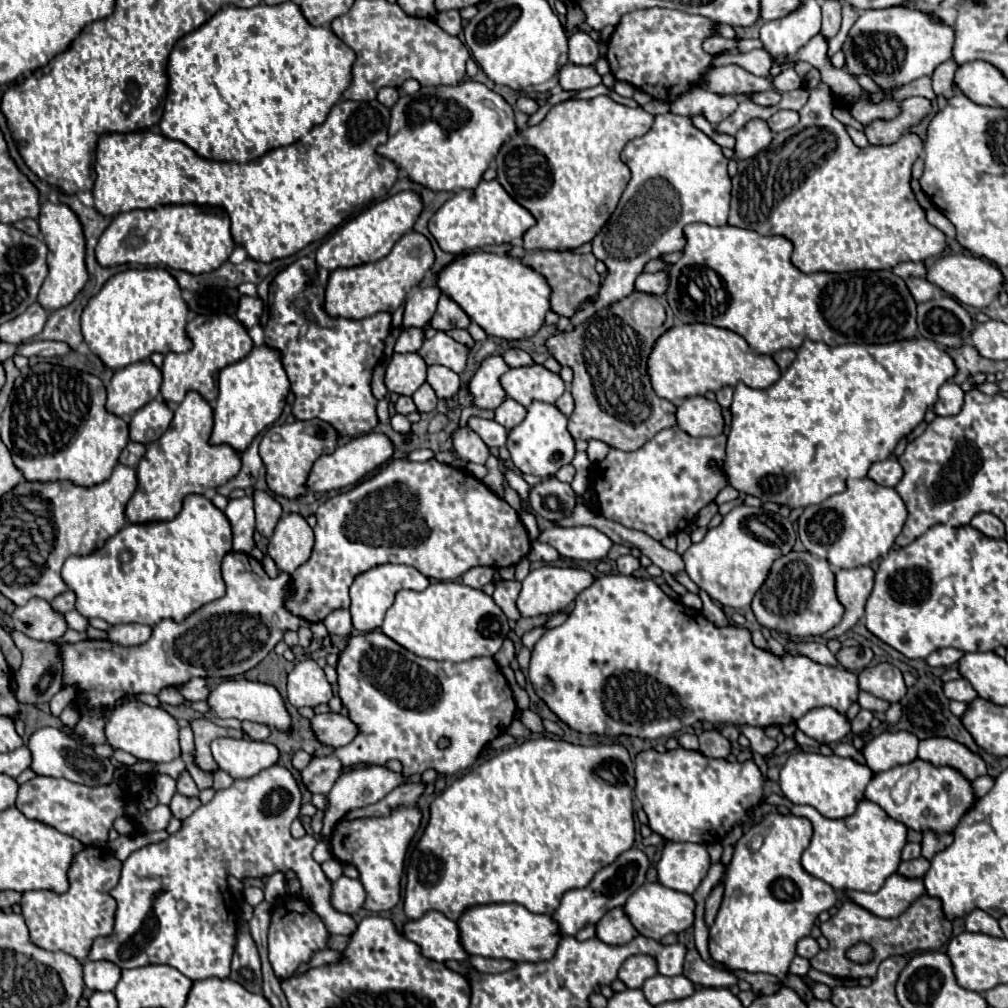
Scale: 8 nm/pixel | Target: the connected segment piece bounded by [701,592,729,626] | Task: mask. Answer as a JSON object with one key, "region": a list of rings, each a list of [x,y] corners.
{"region":[[[701,592],[701,598],[703,598],[703,608],[701,608],[703,616],[705,616],[707,620],[711,620],[715,626],[729,626],[729,620],[727,620],[727,616],[723,614],[723,610],[721,610],[705,592]]]}

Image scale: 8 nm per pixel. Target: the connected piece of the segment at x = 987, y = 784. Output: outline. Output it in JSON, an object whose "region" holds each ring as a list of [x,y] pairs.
{"region":[[[985,774],[985,776],[979,776],[975,782],[973,782],[973,788],[975,788],[975,794],[977,794],[977,798],[981,798],[981,796],[985,796],[991,788],[993,788],[993,782],[995,782],[995,778],[993,776],[989,776],[989,774]]]}

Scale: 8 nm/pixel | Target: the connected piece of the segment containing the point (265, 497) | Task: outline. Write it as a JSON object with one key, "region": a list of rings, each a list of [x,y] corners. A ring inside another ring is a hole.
{"region":[[[257,490],[253,494],[253,500],[255,500],[255,516],[257,516],[257,532],[265,538],[271,538],[273,536],[273,530],[279,522],[279,518],[283,516],[283,510],[281,510],[281,504],[271,498],[267,492],[261,492]]]}

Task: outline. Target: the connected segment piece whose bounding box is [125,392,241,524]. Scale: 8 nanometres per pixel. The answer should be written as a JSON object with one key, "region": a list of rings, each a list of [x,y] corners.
{"region":[[[189,392],[183,404],[175,408],[171,428],[167,428],[157,442],[147,446],[147,452],[137,466],[137,490],[125,508],[125,516],[131,524],[149,524],[159,520],[169,522],[181,512],[185,496],[205,494],[209,488],[219,488],[239,472],[241,458],[237,452],[231,452],[225,444],[209,444],[211,428],[211,406],[197,392]]]}

